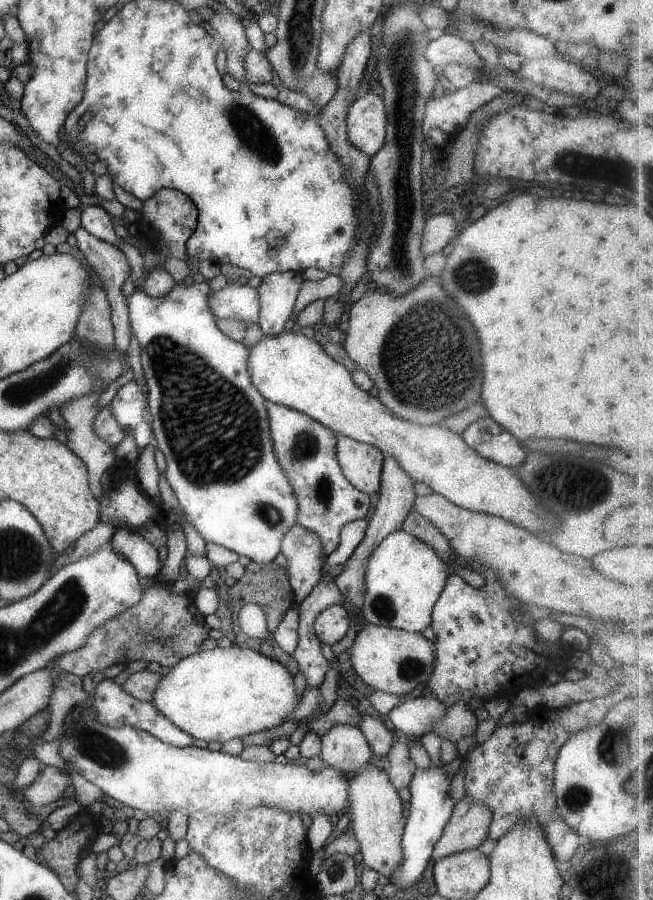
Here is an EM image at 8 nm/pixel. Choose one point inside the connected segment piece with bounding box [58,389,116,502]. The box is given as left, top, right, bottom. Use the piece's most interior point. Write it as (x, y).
(96, 454)

